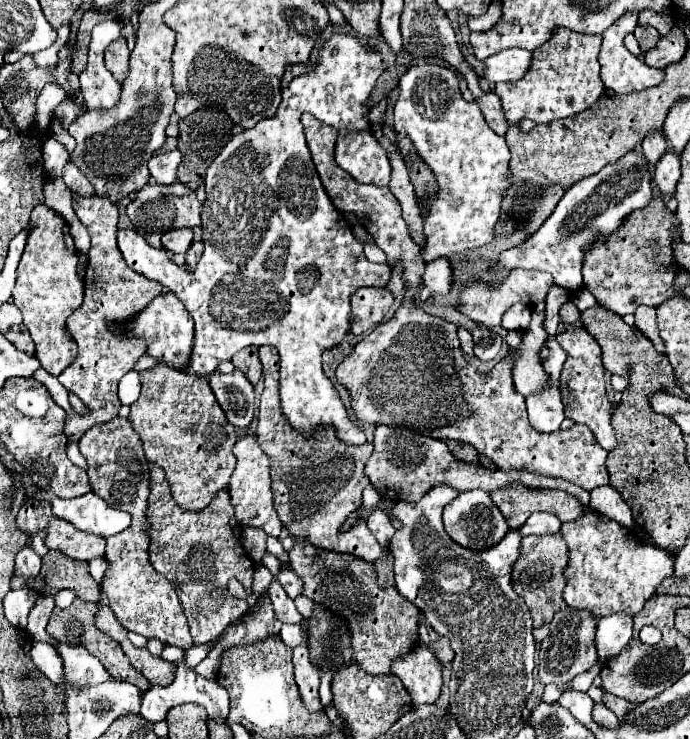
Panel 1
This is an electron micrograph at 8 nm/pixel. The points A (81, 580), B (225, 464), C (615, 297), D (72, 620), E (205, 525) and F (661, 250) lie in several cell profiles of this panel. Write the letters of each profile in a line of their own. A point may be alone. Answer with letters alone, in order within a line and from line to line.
A
B
C F
D
E

